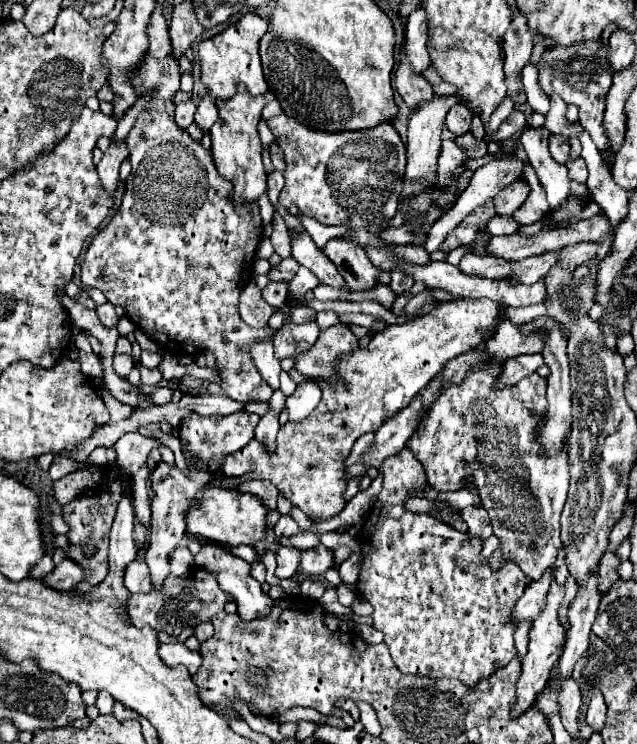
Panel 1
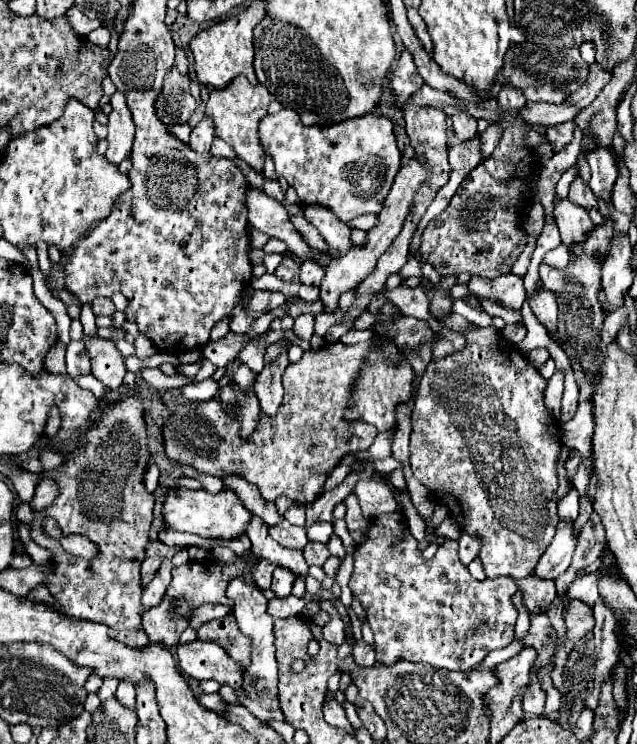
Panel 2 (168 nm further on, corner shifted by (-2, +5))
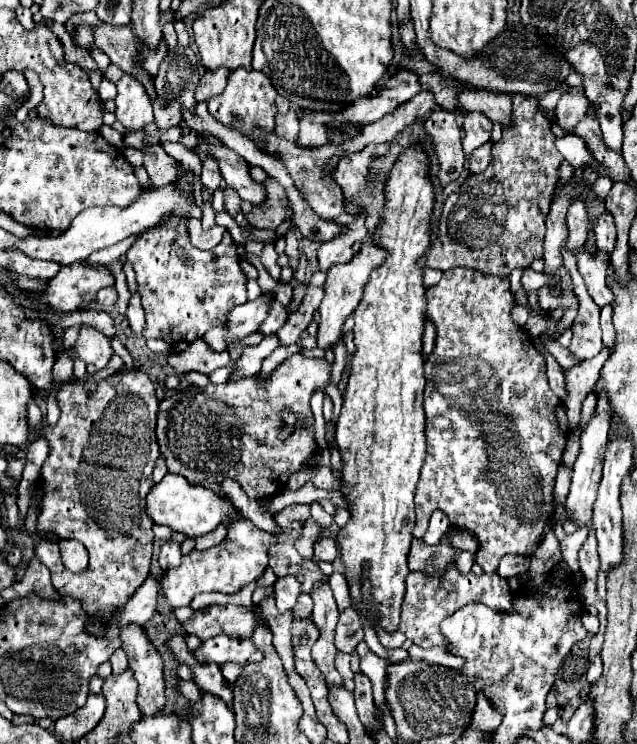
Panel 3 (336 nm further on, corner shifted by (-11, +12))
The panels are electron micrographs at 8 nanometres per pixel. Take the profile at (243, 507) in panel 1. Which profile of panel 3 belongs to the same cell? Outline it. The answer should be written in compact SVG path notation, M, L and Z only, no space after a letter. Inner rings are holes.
M166 474L160 484L154 484L150 488L146 496L146 512L154 524L168 526L174 532L182 532L184 536L190 538L198 538L212 532L220 524L220 520L238 518L238 512L234 510L228 498L222 498L208 488L192 486L188 484L188 480L184 480L184 476L176 476L176 474Z

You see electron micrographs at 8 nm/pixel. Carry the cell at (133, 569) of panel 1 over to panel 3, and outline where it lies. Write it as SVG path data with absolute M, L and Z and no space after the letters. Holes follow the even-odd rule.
M170 540L170 542L166 542L162 546L162 550L160 550L160 566L164 570L170 568L170 566L178 566L180 558L182 558L182 554L180 554L180 544L178 542Z

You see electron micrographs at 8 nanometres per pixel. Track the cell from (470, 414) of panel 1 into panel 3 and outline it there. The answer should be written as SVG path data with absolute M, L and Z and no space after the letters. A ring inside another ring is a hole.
M452 268L448 272L442 274L442 280L430 288L426 288L426 310L424 316L428 322L432 322L436 326L436 344L432 354L426 358L424 362L424 376L426 376L426 388L424 388L424 412L426 412L426 460L424 466L420 470L420 480L416 486L416 526L412 530L414 538L424 538L426 528L428 528L428 520L430 514L434 510L442 510L450 524L456 528L464 528L468 532L472 532L478 542L480 548L476 552L476 562L482 566L484 572L496 572L496 566L500 562L500 558L508 552L512 554L524 554L524 556L532 556L540 544L540 534L544 530L544 524L548 520L548 516L552 514L552 492L554 492L554 478L556 478L556 470L558 470L558 462L566 444L566 406L562 404L562 400L550 390L548 386L548 378L546 378L546 358L536 350L530 334L514 324L510 310L514 308L514 298L510 292L510 284L506 276L492 276L492 274L484 274L478 272L474 268Z

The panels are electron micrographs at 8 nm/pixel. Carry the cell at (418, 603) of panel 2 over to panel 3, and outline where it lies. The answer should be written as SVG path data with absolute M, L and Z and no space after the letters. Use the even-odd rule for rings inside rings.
M452 564L452 568L444 572L444 576L420 576L420 572L410 572L406 580L406 594L398 630L404 632L406 638L410 638L420 648L444 648L444 636L440 636L440 622L462 606L474 602L484 602L486 606L504 612L512 610L512 592L506 578L500 578L498 574L484 574L482 582L482 578L472 574L462 576L456 564Z

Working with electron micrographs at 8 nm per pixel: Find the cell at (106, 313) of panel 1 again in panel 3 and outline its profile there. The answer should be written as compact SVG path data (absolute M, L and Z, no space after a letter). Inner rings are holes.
M108 286L108 288L102 288L102 290L98 292L98 298L96 298L96 302L98 302L102 308L110 308L110 306L114 306L116 298L118 298L118 294L116 294L116 288L114 288L114 286Z

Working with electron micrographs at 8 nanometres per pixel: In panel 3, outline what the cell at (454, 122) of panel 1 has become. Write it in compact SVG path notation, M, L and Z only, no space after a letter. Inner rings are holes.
M468 112L468 114L464 116L461 129L463 129L461 134L463 151L465 154L465 170L458 180L443 188L442 197L444 200L446 200L452 192L455 192L460 187L460 184L468 177L470 152L476 150L476 148L480 148L480 146L486 144L486 142L492 142L492 120L488 120L482 112Z

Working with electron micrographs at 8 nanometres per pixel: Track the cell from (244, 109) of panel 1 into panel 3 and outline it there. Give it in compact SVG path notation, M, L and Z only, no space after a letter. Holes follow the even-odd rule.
M232 70L228 76L228 84L224 88L222 94L208 98L208 112L222 124L236 128L240 132L252 132L252 128L264 128L264 132L272 132L274 130L274 116L276 116L276 90L272 88L272 82L268 80L268 76L264 76L262 72L256 70Z

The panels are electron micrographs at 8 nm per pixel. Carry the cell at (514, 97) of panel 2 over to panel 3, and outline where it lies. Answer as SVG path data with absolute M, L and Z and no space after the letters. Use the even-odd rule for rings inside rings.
M516 94L512 96L514 108L512 108L512 128L504 128L502 140L492 146L492 162L480 176L468 176L456 192L448 196L444 202L442 218L438 224L438 232L432 238L432 248L428 250L428 256L420 260L420 268L432 268L432 270L450 270L456 266L464 268L476 268L480 272L488 274L502 274L508 276L514 268L528 268L532 260L542 258L544 248L544 236L546 226L544 218L548 214L556 184L558 184L558 168L562 164L562 154L554 146L554 134L550 130L550 124L540 112L536 112L536 100L532 96Z

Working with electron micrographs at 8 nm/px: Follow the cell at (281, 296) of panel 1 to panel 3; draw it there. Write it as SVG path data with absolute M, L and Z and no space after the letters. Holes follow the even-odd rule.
M262 294L260 298L252 300L252 302L246 302L242 306L232 308L232 312L228 312L228 320L226 320L226 328L228 328L226 344L232 344L232 342L256 332L258 326L268 316L270 302L272 302L272 298Z

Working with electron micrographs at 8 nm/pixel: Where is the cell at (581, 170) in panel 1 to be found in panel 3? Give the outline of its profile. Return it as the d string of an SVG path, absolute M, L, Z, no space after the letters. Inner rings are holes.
M604 212L604 216L600 216L600 220L596 222L594 236L596 236L596 246L602 252L610 254L614 250L614 246L616 246L616 228L612 228L612 216L608 216L606 212Z

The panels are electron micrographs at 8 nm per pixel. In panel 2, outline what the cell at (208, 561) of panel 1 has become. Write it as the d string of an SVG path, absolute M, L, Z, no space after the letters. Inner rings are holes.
M235 577L229 581L227 597L233 601L233 615L237 619L239 629L253 637L253 653L251 667L243 675L245 695L237 695L239 701L263 723L271 719L285 719L277 701L277 661L275 661L275 637L273 637L273 617L267 613L267 597L255 583L247 583L243 577Z

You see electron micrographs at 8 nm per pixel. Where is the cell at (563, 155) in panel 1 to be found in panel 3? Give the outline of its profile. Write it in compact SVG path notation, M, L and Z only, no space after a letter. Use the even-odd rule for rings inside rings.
M582 86L568 88L568 92L564 92L564 96L558 100L556 106L560 128L568 132L568 128L572 128L572 124L578 124L588 114L588 110L590 110L590 102L584 96L584 88Z

